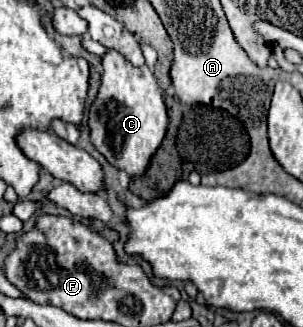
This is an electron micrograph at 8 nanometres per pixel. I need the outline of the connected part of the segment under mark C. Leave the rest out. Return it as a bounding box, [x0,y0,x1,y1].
[89,51,167,177]

